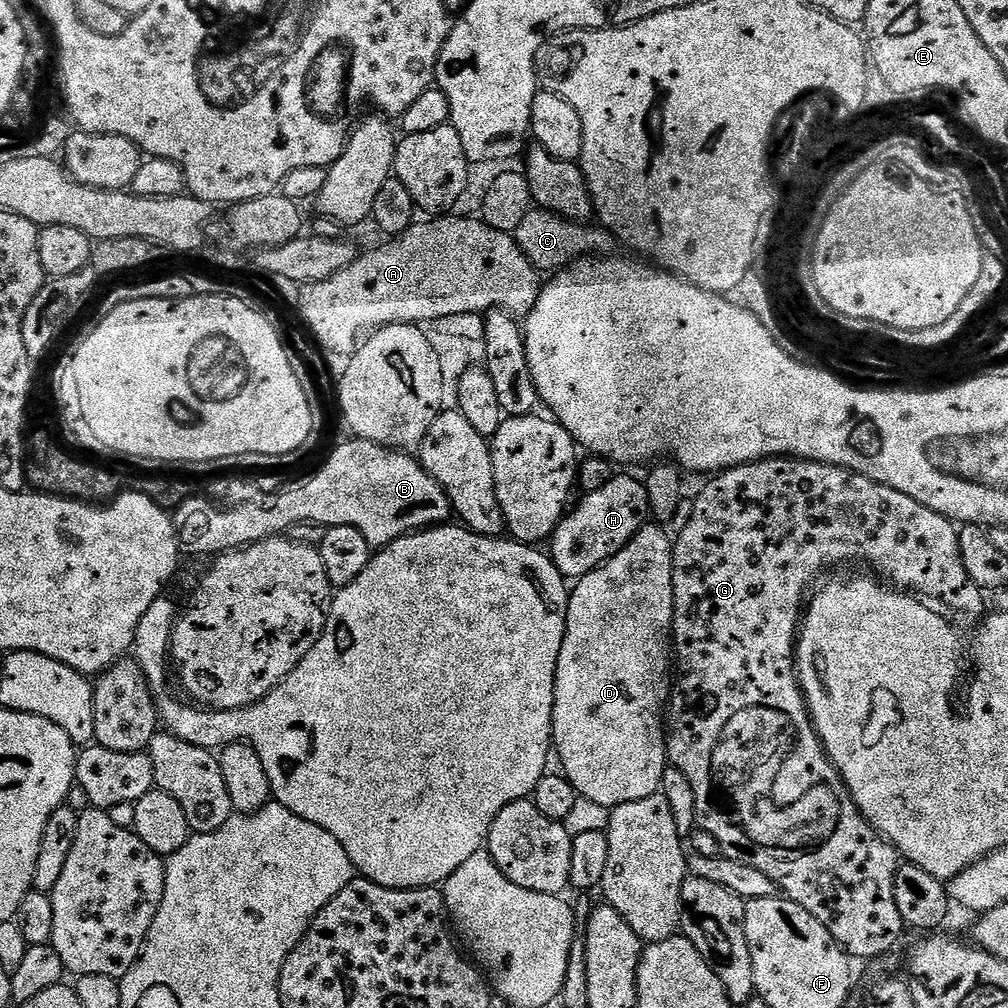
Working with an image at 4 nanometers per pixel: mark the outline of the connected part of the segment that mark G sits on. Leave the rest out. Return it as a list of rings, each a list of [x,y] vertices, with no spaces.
[[[765,458],[755,460],[752,464],[739,464],[736,468],[728,468],[713,475],[709,480],[712,481],[701,490],[700,497],[697,498],[696,505],[693,506],[692,513],[689,514],[688,521],[680,532],[680,537],[678,535],[675,537],[672,546],[674,687],[666,705],[668,759],[671,767],[682,770],[682,774],[690,778],[690,786],[694,786],[699,827],[705,832],[714,834],[714,838],[718,838],[723,855],[738,862],[746,862],[746,866],[754,866],[754,870],[762,870],[762,874],[766,874],[766,878],[775,882],[777,889],[787,899],[818,918],[849,957],[858,960],[880,956],[895,946],[902,930],[905,931],[906,928],[897,903],[894,902],[893,892],[894,878],[902,863],[902,857],[896,851],[896,847],[889,844],[864,819],[852,800],[844,779],[840,777],[839,770],[832,765],[832,761],[824,752],[822,742],[812,726],[812,716],[808,712],[808,704],[804,701],[804,693],[800,690],[794,663],[798,629],[802,623],[802,609],[809,595],[808,587],[819,578],[823,568],[832,568],[835,564],[846,563],[847,560],[865,560],[873,568],[871,571],[889,585],[907,590],[920,598],[933,596],[934,599],[941,600],[946,607],[953,608],[964,616],[979,617],[985,611],[983,610],[985,593],[981,592],[978,586],[974,586],[974,582],[970,582],[970,574],[966,574],[966,566],[962,566],[962,550],[958,550],[960,534],[953,521],[930,510],[930,506],[922,506],[922,502],[914,502],[910,494],[898,494],[898,490],[874,482],[865,476],[859,476],[848,468],[820,464],[816,460]]]

